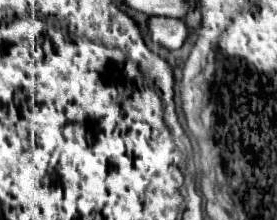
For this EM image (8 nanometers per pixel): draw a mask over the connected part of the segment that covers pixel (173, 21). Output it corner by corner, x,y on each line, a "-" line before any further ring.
153,16
147,20
147,34
159,48
179,50
187,38
187,26
177,18

